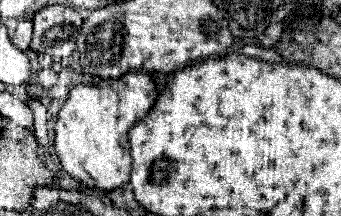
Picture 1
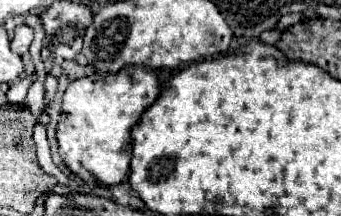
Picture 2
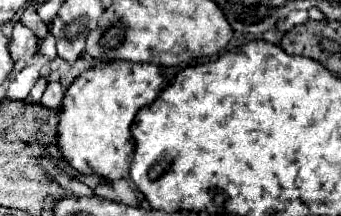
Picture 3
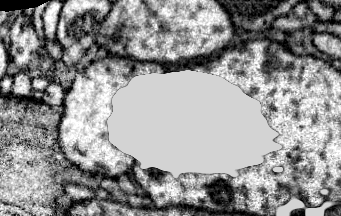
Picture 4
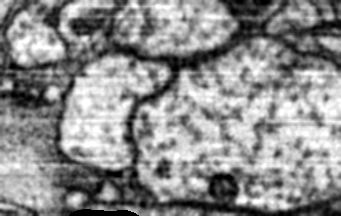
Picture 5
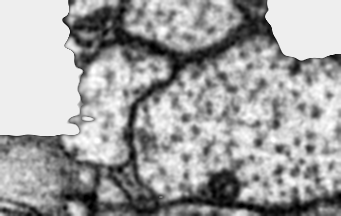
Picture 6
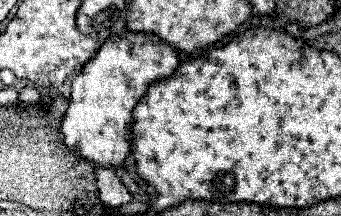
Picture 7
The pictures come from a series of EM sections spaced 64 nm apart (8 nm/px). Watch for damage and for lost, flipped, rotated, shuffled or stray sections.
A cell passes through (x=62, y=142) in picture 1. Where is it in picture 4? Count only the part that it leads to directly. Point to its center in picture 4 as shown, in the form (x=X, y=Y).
(x=96, y=135)

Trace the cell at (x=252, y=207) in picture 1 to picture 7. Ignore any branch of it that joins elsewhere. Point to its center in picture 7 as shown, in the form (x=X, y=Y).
(x=266, y=120)

